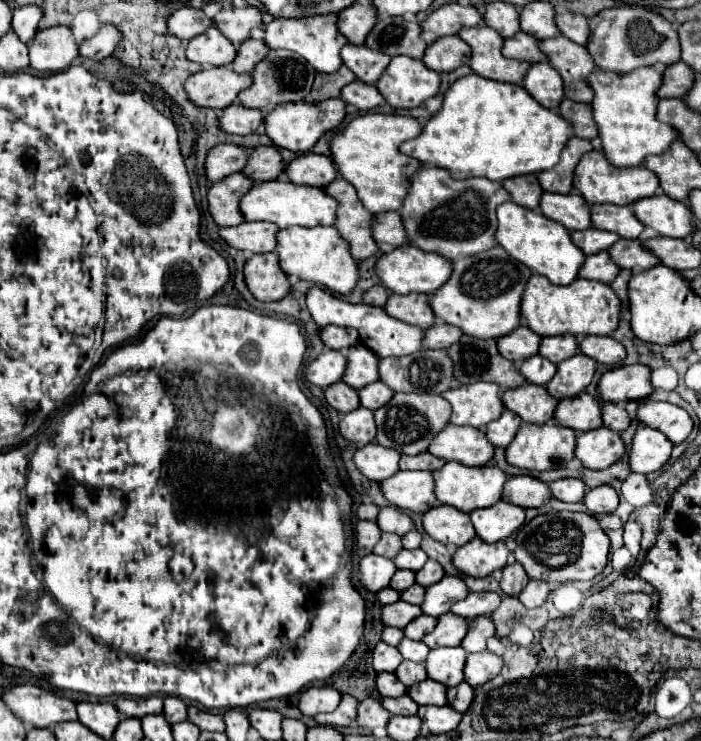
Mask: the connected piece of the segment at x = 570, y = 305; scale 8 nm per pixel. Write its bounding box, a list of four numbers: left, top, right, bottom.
[519,275,621,337]

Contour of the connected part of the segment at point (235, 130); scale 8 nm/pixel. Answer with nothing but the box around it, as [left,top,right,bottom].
[219,105,263,135]

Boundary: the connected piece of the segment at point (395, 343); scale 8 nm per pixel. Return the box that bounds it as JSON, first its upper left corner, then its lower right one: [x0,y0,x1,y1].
[307,287,423,357]

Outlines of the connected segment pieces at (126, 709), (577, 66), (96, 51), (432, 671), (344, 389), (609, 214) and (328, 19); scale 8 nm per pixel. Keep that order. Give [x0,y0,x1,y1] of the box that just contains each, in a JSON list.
[[115,697,163,719],[539,37,595,103],[79,25,121,61],[425,647,467,687],[325,381,359,413],[591,205,643,239],[263,15,347,73]]

